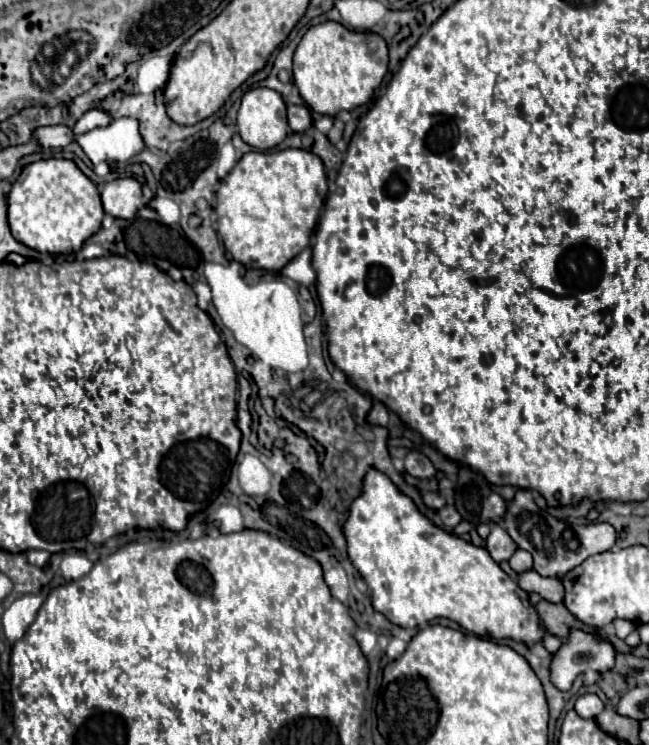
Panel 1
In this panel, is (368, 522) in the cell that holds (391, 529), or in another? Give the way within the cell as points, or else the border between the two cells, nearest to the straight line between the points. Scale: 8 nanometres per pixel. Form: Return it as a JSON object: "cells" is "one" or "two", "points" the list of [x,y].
{"cells":"one","points":[[380,523]]}

